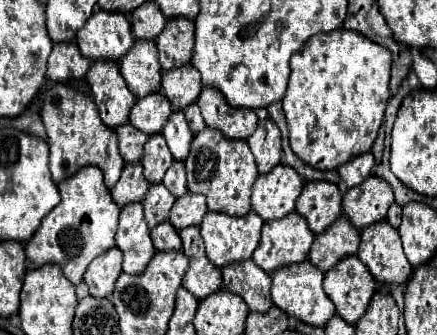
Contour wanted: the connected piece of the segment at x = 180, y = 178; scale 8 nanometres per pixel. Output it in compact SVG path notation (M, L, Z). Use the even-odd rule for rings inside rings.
M174 161L172 167L166 171L164 175L164 187L174 195L174 197L182 197L188 187L186 187L186 171L184 171L184 163Z

